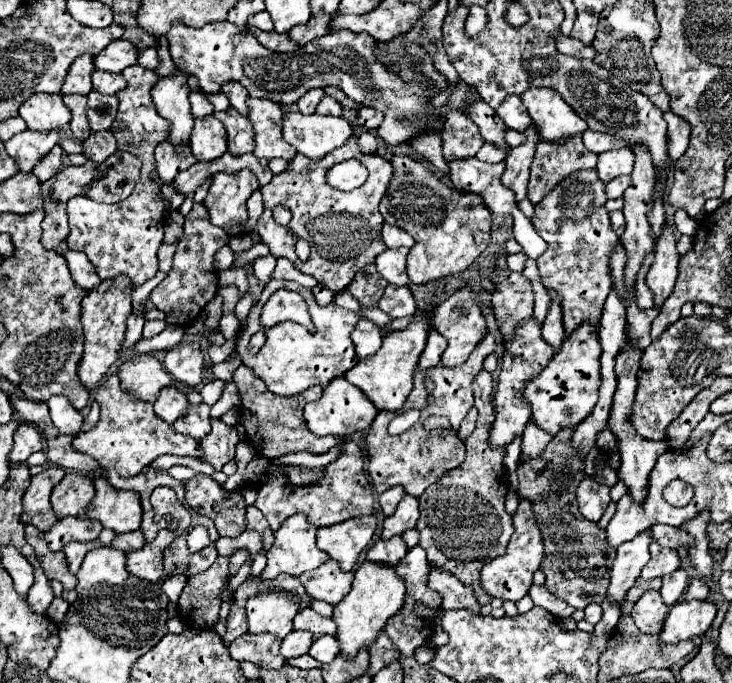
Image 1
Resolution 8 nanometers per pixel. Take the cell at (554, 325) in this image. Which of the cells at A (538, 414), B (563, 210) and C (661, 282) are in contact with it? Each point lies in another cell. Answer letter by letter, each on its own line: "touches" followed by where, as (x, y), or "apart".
A: touches (561, 344)
B: touches (560, 308)
C: apart

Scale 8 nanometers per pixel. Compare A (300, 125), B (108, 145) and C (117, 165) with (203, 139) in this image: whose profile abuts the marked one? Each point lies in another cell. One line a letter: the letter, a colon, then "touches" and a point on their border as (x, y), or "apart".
A: apart
B: apart
C: apart

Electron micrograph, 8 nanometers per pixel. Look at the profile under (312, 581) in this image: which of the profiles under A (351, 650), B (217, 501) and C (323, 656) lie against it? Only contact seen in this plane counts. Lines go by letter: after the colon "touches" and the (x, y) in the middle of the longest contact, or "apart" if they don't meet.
A: touches (347, 592)
B: apart
C: apart

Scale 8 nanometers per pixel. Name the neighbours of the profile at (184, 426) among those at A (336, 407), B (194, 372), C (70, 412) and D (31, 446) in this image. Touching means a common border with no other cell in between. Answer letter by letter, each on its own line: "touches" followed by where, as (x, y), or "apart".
A: apart
B: apart
C: apart
D: apart

